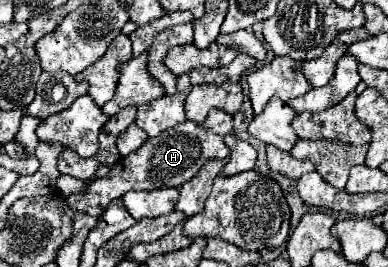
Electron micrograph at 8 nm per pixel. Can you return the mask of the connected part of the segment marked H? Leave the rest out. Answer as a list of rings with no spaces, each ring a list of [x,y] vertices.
[[[212,108],[210,114],[202,124],[192,124],[190,120],[164,130],[156,138],[148,138],[136,152],[122,158],[114,168],[108,172],[108,176],[94,180],[84,192],[68,196],[66,202],[76,212],[86,212],[90,216],[100,216],[106,206],[122,198],[130,190],[156,190],[156,188],[180,188],[184,182],[188,182],[206,160],[212,158],[228,158],[230,148],[224,144],[224,136],[232,132],[232,116]]]

